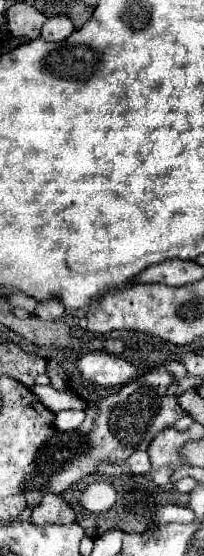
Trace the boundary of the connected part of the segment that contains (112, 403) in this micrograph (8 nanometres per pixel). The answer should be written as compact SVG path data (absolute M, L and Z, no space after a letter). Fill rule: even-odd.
M154 367L150 373L142 375L138 381L124 385L118 393L108 395L96 403L96 417L94 427L86 435L86 451L76 455L72 461L66 461L60 471L54 471L50 477L50 485L40 491L40 497L48 493L62 493L80 479L88 477L98 469L98 465L122 465L134 451L146 451L150 441L156 437L158 431L170 427L176 419L184 415L178 401L170 397L168 385L174 377L166 371L166 367Z

